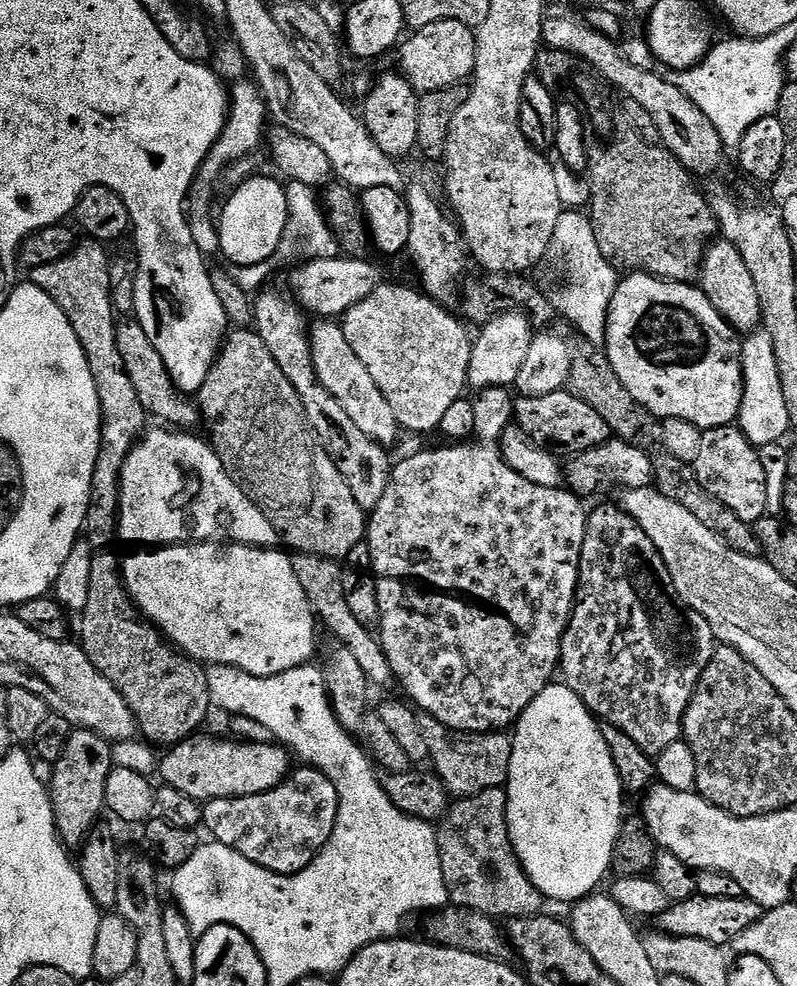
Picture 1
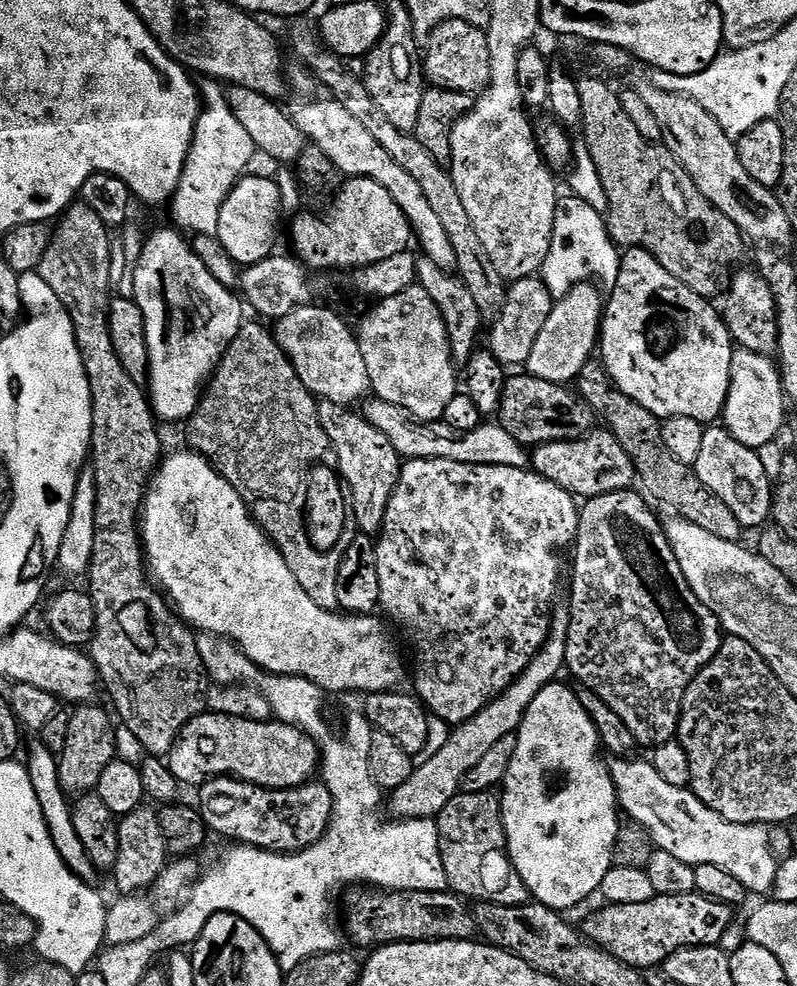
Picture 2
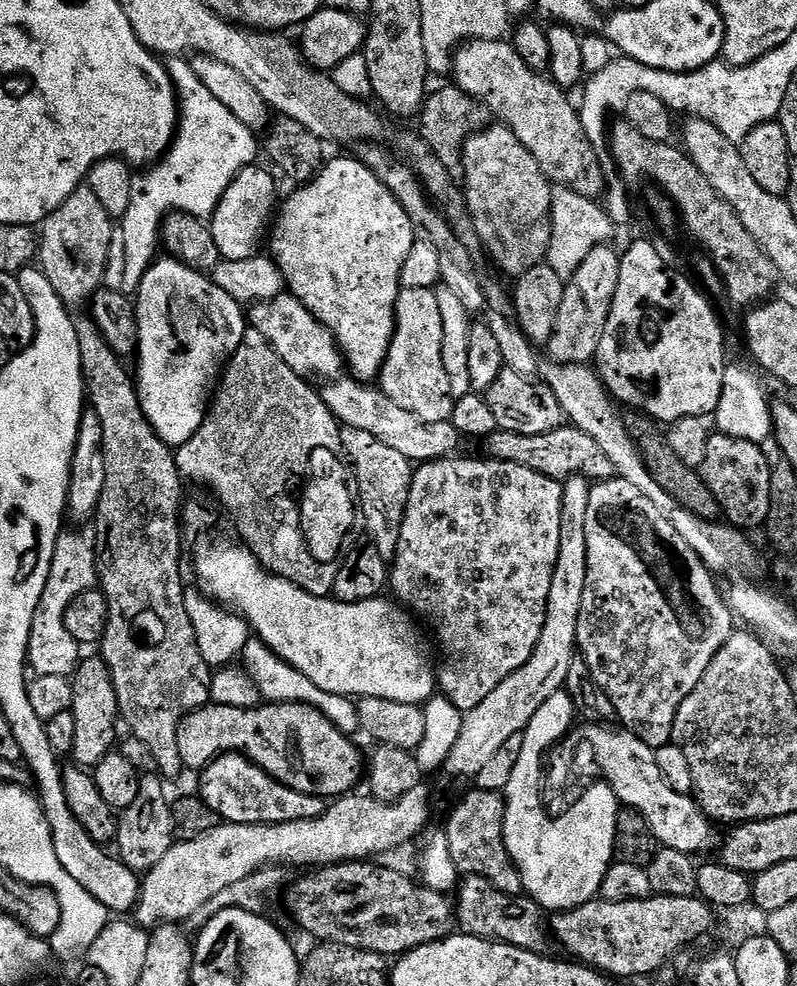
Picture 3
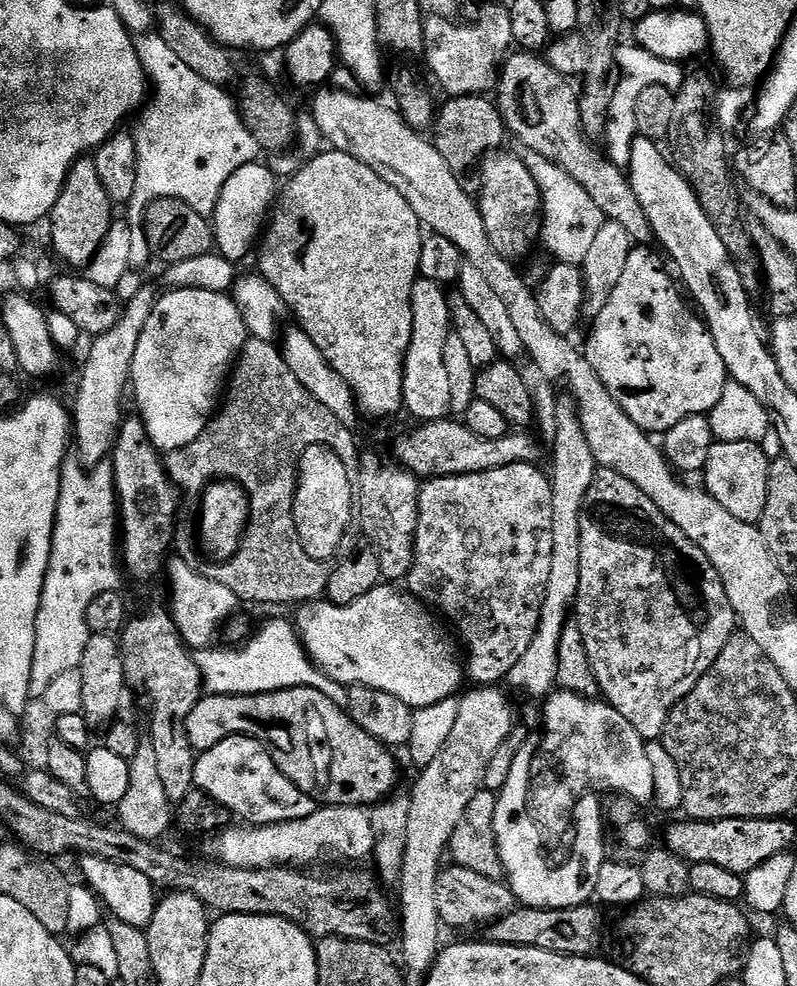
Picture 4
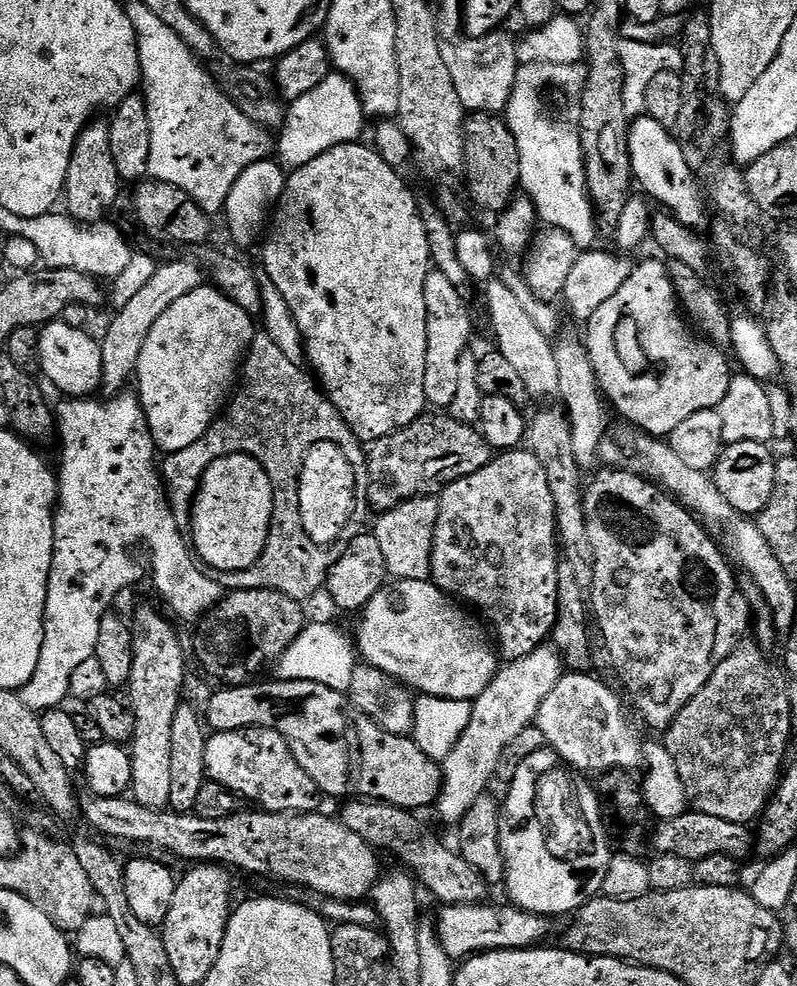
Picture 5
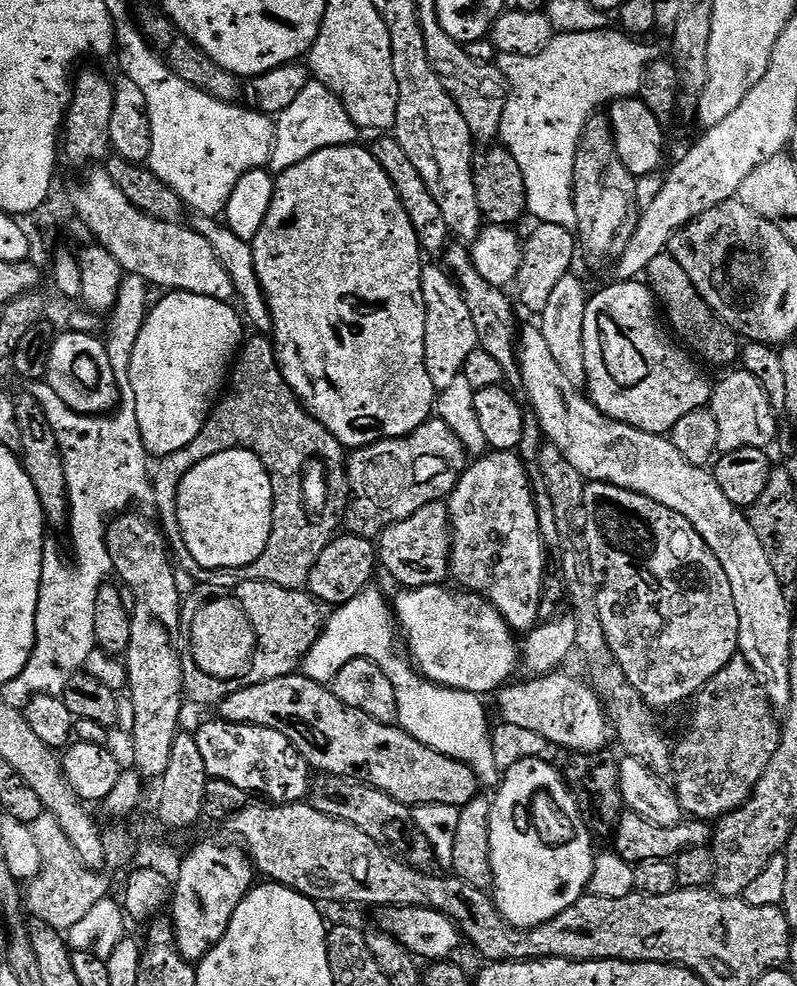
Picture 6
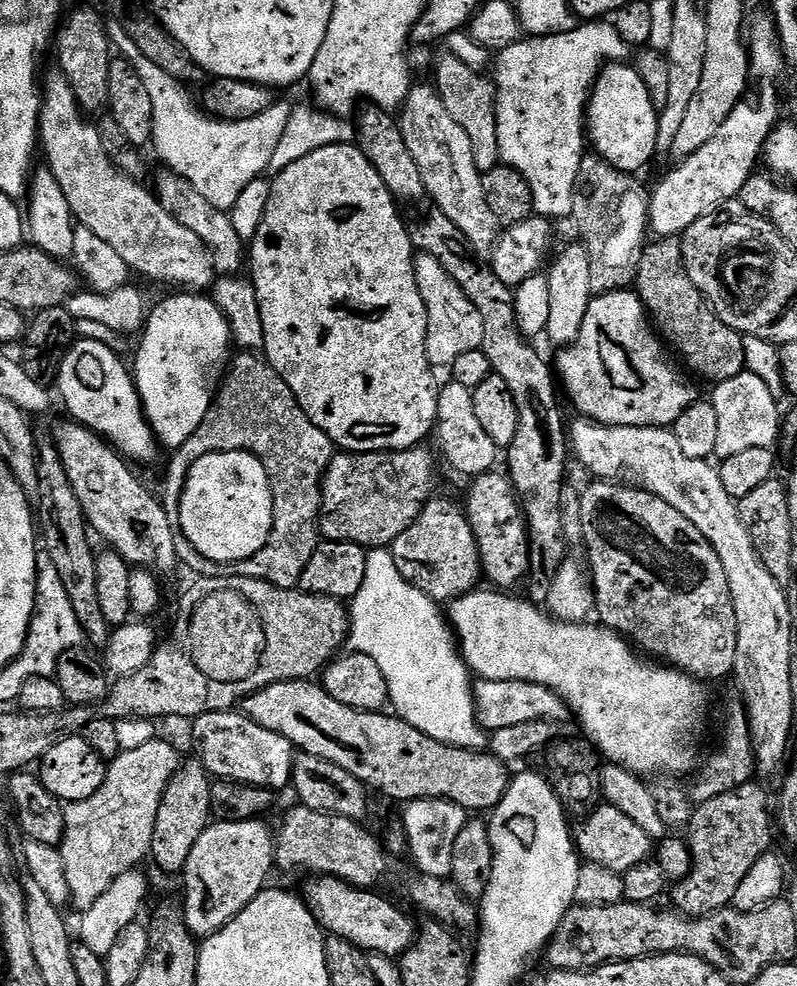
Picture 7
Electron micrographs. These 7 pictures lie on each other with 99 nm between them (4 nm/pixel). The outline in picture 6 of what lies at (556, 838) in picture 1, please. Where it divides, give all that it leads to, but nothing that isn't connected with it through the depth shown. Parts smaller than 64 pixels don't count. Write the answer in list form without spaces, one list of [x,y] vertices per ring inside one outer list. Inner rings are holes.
[[[532,759],[518,762],[513,768],[503,773],[500,787],[495,789],[491,801],[492,813],[489,818],[490,858],[493,866],[494,899],[496,908],[515,928],[537,928],[542,922],[550,922],[562,910],[574,906],[585,892],[576,886],[576,879],[584,882],[584,876],[592,876],[592,853],[586,844],[576,845],[573,849],[561,852],[548,852],[536,836],[532,836],[532,828],[528,828],[524,816],[524,804],[528,804],[528,795],[534,786],[541,784],[538,774],[545,761]],[[560,872],[566,890],[552,889],[553,878]]]

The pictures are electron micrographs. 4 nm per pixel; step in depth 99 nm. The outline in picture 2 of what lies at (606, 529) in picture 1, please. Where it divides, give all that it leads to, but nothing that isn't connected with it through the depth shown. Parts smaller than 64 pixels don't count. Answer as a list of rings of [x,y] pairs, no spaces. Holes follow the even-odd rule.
[[[632,491],[607,492],[601,496],[594,496],[585,499],[580,508],[580,525],[574,545],[576,557],[572,560],[572,602],[570,601],[572,617],[569,641],[566,642],[565,662],[567,671],[572,671],[580,679],[579,683],[583,687],[594,690],[594,694],[598,694],[598,698],[602,698],[602,702],[606,702],[606,706],[610,706],[610,710],[614,710],[614,714],[618,714],[618,718],[622,718],[622,722],[630,726],[637,745],[659,746],[671,741],[677,735],[682,698],[701,668],[705,668],[716,656],[716,651],[723,644],[724,634],[720,620],[696,597],[694,590],[690,590],[690,582],[686,582],[686,574],[682,574],[682,566],[678,564],[678,558],[670,546],[667,534],[664,533],[661,517],[658,518],[652,513],[653,505],[639,491],[638,493]]]

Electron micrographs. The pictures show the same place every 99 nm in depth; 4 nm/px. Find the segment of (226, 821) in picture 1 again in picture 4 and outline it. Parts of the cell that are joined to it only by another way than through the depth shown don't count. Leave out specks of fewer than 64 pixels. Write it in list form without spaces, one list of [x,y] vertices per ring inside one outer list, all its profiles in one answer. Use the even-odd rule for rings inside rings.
[[[231,736],[218,742],[218,746],[199,753],[194,778],[197,789],[252,826],[306,819],[318,807],[310,794],[298,790],[298,786],[278,770],[268,745],[249,736]]]

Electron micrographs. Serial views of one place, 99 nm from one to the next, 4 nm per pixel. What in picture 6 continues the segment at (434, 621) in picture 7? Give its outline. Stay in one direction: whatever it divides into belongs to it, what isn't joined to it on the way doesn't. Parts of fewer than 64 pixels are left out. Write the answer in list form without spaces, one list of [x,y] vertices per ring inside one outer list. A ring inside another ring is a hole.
[[[376,586],[365,588],[349,604],[339,605],[333,612],[336,613],[327,617],[323,632],[304,656],[303,675],[314,681],[330,684],[338,670],[346,666],[346,662],[373,660],[394,686],[399,727],[423,745],[430,746],[456,761],[470,764],[483,789],[499,788],[503,773],[496,762],[492,730],[488,728],[488,716],[481,701],[483,699],[477,693],[444,688],[423,679],[405,657],[404,661],[396,653],[398,628],[394,623],[394,612],[389,601],[388,604],[384,601],[383,594]]]

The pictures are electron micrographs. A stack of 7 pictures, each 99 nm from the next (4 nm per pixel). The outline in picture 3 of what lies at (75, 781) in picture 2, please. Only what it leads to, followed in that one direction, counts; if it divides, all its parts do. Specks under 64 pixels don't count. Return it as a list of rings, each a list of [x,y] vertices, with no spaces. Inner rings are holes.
[[[99,655],[81,659],[76,665],[70,680],[72,688],[72,756],[77,765],[85,770],[95,769],[102,758],[117,747],[116,723],[121,723],[118,694],[114,690],[114,682],[110,678],[110,670]]]

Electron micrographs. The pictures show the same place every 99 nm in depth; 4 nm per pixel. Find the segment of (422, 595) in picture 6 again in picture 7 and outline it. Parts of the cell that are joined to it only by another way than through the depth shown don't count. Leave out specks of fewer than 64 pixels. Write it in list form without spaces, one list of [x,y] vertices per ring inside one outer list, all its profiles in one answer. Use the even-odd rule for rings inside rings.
[[[488,591],[492,592],[468,592],[451,601],[446,608],[464,662],[479,679],[525,680],[557,692],[574,720],[576,716],[577,722],[584,727],[589,736],[585,737],[597,753],[608,764],[616,764],[641,778],[656,778],[661,774],[679,777],[680,772],[688,772],[695,766],[696,759],[698,764],[700,735],[708,720],[708,692],[697,677],[637,654],[625,637],[599,622],[568,623],[553,618],[541,605],[527,598],[519,600],[512,596],[516,594]]]

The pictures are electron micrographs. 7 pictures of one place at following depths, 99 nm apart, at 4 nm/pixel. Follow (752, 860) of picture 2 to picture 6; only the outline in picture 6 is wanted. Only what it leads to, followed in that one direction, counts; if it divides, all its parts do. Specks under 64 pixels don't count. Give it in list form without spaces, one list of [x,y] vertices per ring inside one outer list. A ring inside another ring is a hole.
[[[540,674],[537,680],[525,684],[511,683],[499,689],[500,716],[505,725],[532,730],[541,735],[549,745],[569,748],[569,753],[603,752],[609,747],[610,721],[605,705],[596,692],[583,680],[560,674]]]

